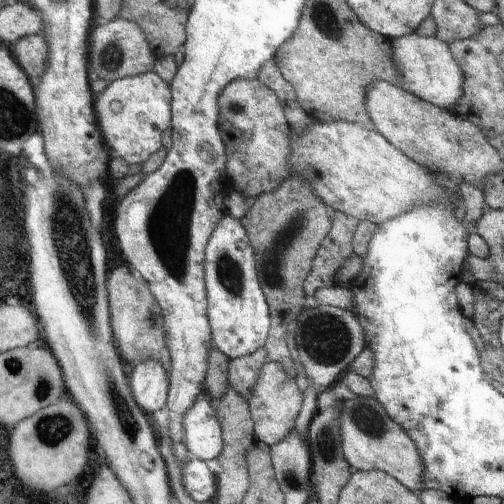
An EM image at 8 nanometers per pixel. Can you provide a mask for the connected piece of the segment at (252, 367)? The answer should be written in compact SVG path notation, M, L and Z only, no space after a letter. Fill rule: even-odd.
M264 347L247 357L229 359L227 370L229 386L247 400L257 383L260 369L268 361L270 361L270 357Z

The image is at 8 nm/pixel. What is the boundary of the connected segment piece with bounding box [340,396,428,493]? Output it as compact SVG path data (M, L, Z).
M358 397L341 403L341 443L345 459L357 471L379 470L393 476L413 493L427 488L427 470L415 442L374 397Z

